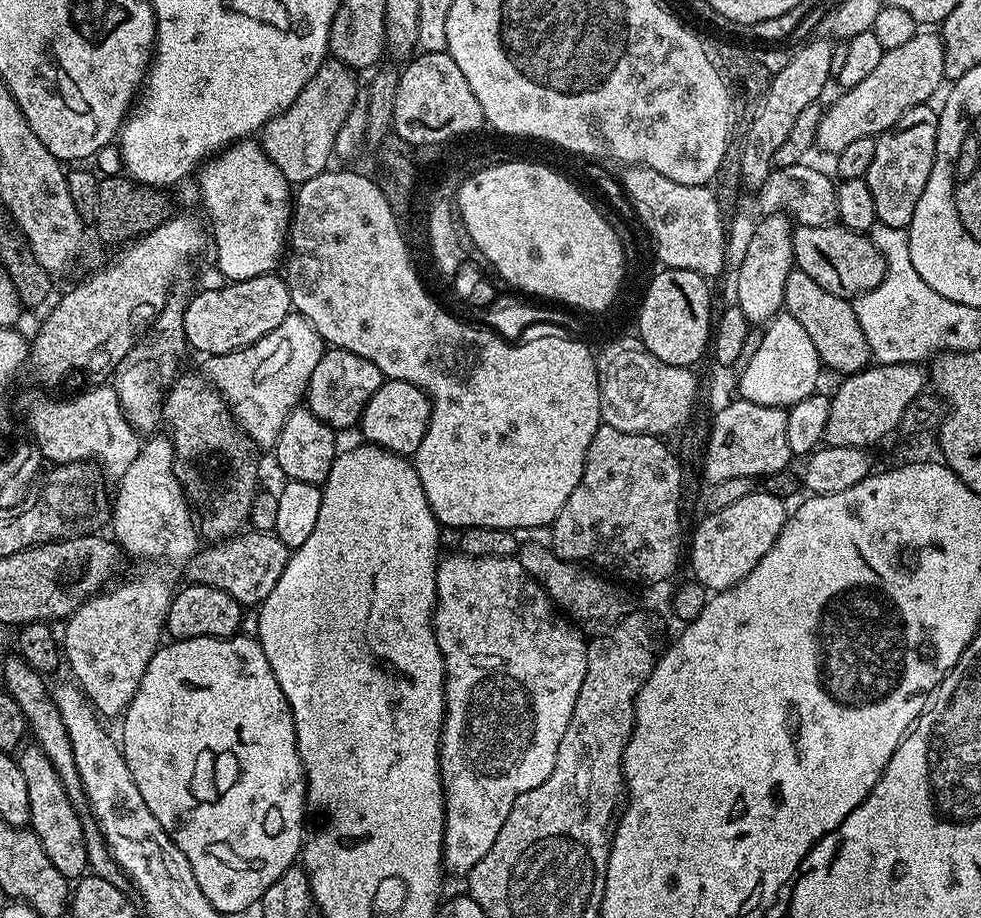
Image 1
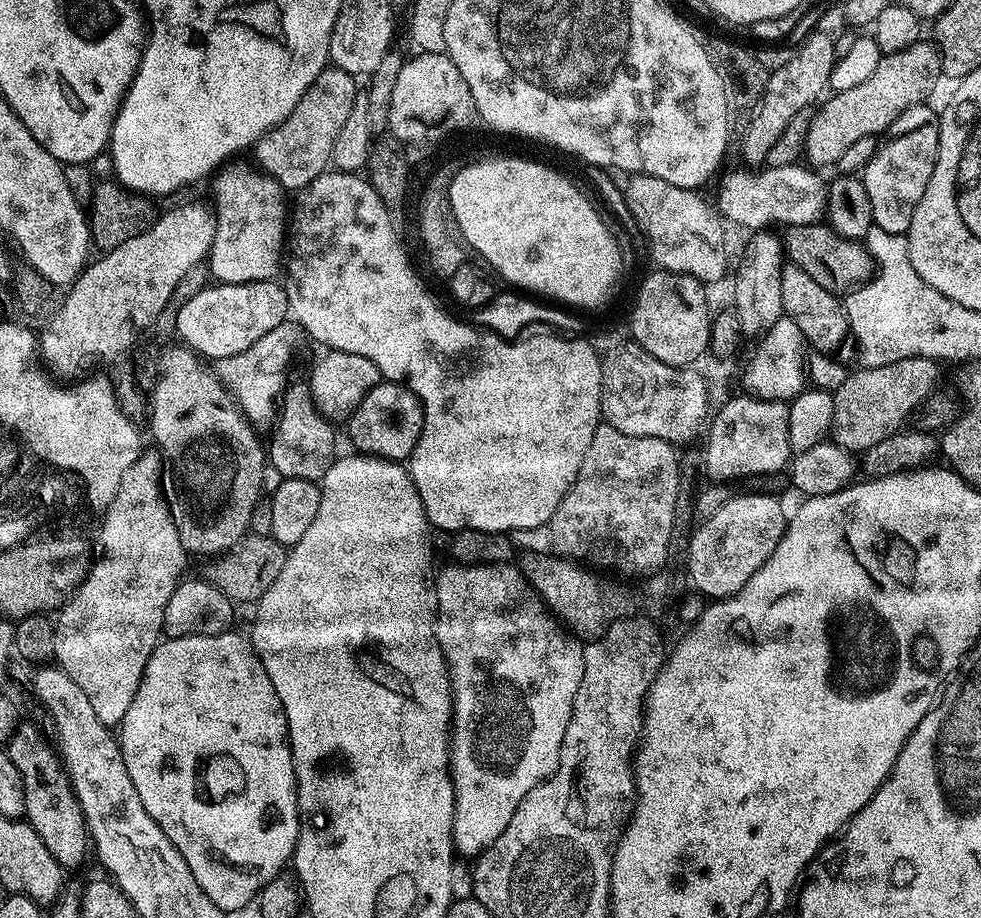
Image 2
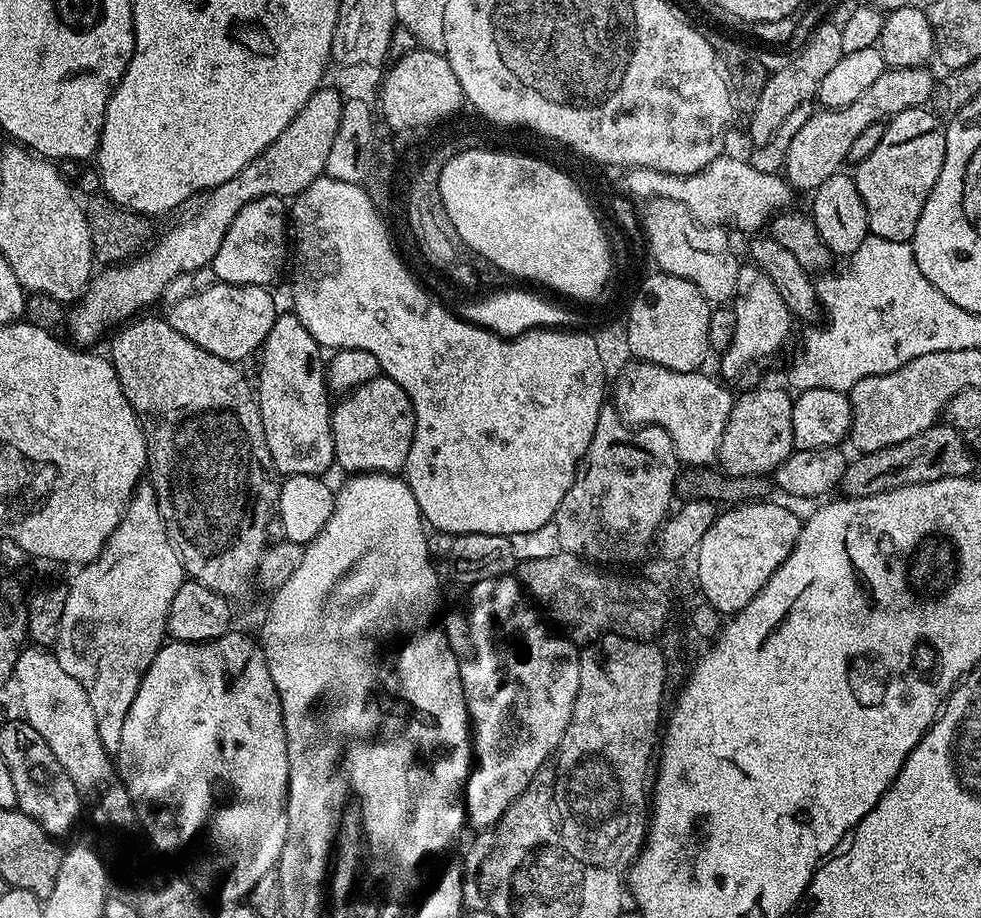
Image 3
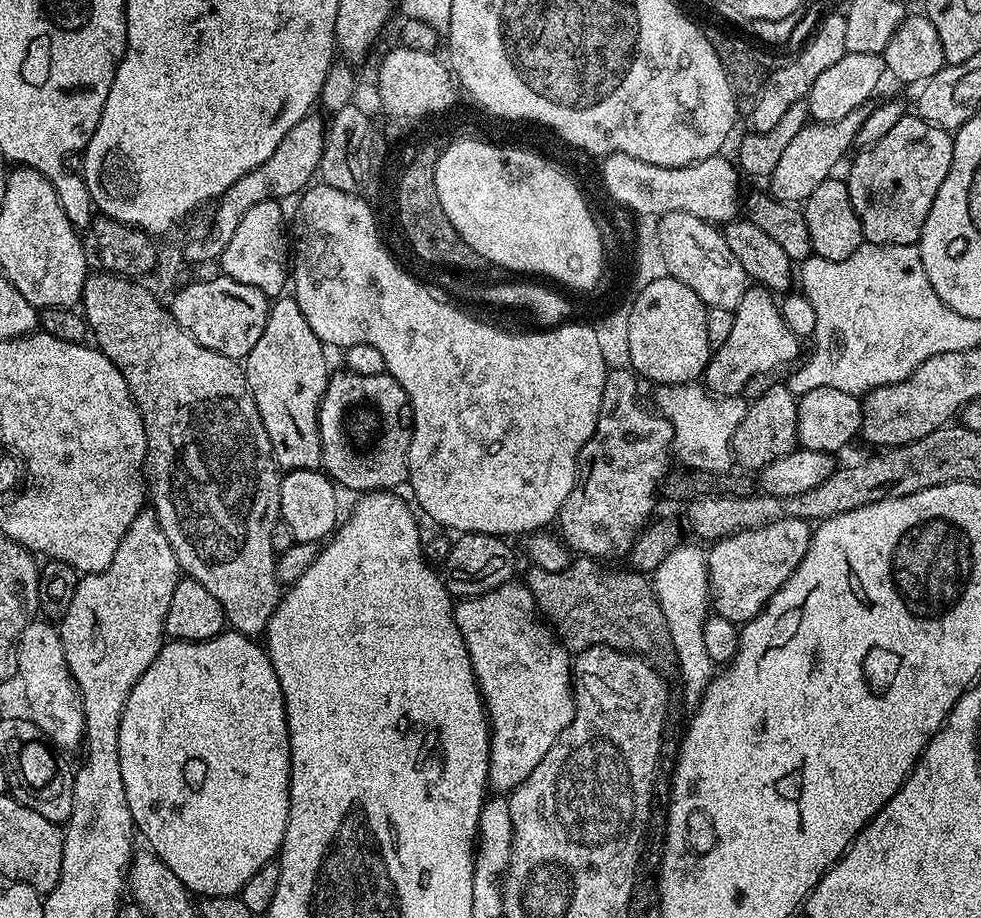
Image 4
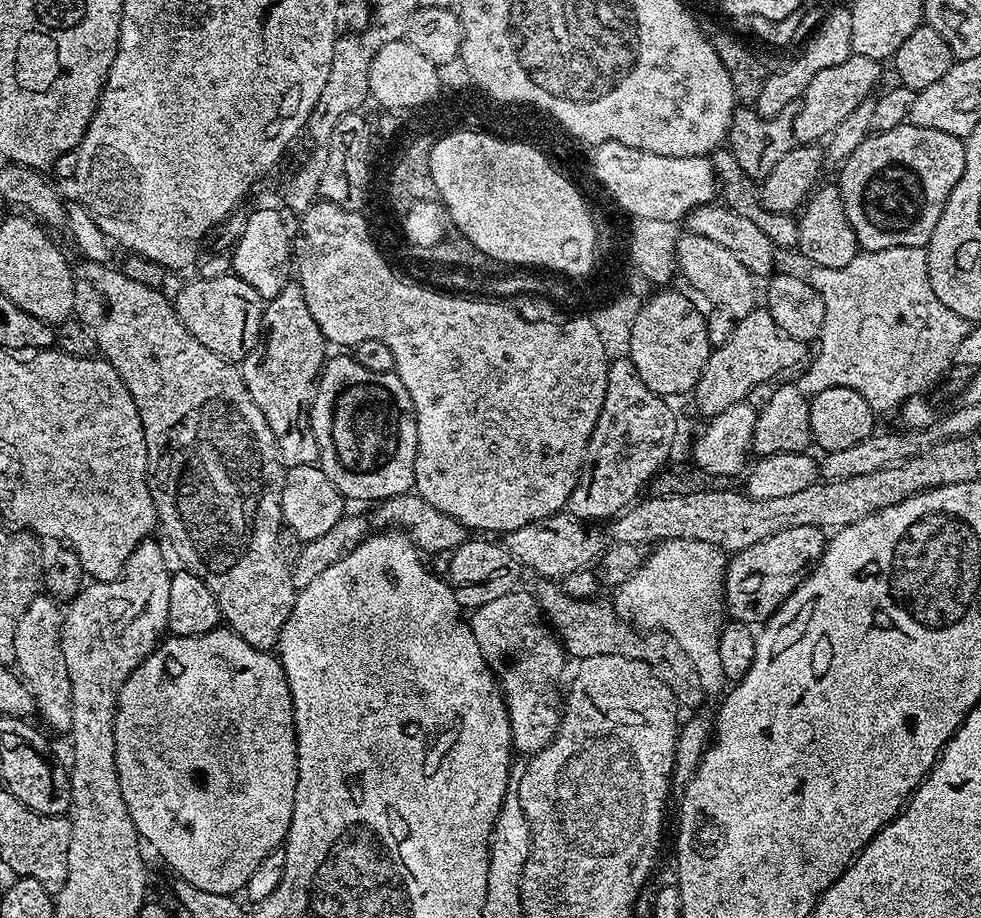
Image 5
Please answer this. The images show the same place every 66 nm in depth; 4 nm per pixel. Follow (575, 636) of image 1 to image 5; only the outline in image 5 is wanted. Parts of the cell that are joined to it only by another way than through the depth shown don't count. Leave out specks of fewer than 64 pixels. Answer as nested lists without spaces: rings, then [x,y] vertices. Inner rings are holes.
[[[513,590],[486,602],[486,606],[475,609],[470,616],[470,627],[488,667],[498,677],[504,693],[504,705],[508,708],[508,717],[512,727],[512,746],[517,753],[535,754],[542,751],[556,736],[556,727],[562,715],[562,692],[556,683],[560,680],[560,671],[564,668],[566,653],[557,637],[550,631],[549,625],[542,619],[540,605],[531,591]]]

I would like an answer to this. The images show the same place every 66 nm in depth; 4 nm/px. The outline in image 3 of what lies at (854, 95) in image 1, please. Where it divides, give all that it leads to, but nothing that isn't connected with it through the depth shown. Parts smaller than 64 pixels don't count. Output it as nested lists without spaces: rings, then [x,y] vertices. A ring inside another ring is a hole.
[[[927,67],[922,68],[888,68],[877,78],[862,98],[850,102],[845,108],[824,108],[813,111],[810,122],[798,130],[794,142],[790,142],[790,150],[786,150],[786,162],[782,169],[782,175],[793,189],[800,188],[805,194],[811,193],[826,178],[830,178],[835,172],[841,171],[842,165],[848,160],[850,142],[866,130],[866,126],[887,121],[907,108],[919,108],[927,105],[932,96],[932,76]]]

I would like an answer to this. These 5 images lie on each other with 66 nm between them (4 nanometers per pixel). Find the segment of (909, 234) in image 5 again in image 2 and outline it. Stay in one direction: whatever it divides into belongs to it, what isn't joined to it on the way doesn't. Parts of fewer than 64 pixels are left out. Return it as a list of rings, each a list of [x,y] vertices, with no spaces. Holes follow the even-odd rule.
[[[922,103],[906,109],[896,120],[895,127],[912,129],[885,144],[883,141],[862,173],[866,194],[870,194],[872,223],[886,230],[886,234],[903,236],[910,230],[910,218],[914,218],[914,209],[918,202],[922,202],[922,194],[926,194],[926,182],[930,182],[930,174],[934,174],[940,126],[933,122],[934,116],[928,113],[928,107],[927,103]],[[931,120],[932,124],[928,124]]]

